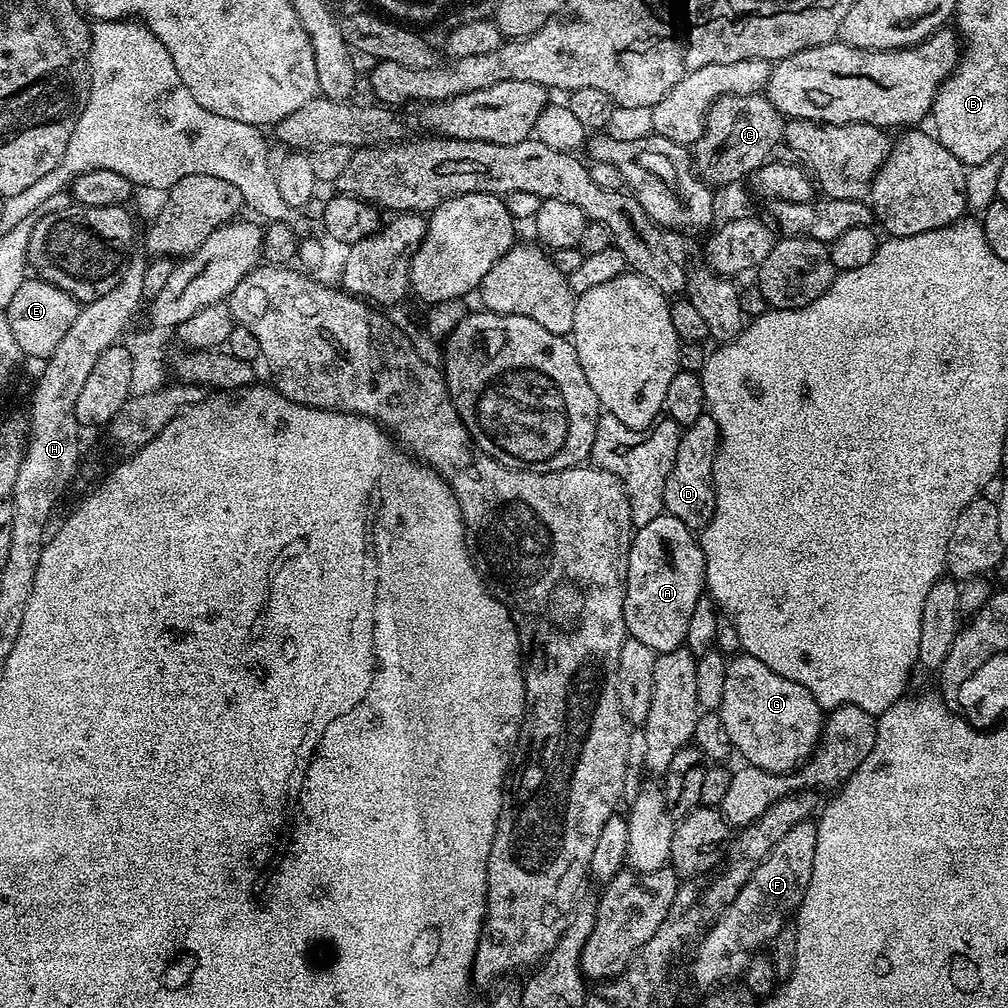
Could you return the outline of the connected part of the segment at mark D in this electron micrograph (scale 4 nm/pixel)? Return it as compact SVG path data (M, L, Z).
M710 414L700 416L698 422L687 425L680 433L678 454L664 487L664 512L681 520L687 528L701 530L712 520L716 509L712 471L719 448L720 427Z

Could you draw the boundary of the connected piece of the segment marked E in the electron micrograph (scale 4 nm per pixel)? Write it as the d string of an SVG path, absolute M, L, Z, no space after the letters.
M26 278L10 300L6 313L14 341L20 347L21 353L25 357L47 358L54 346L62 342L62 337L66 330L70 330L70 325L74 323L80 309L81 305L70 294L66 294L66 290L39 278Z

